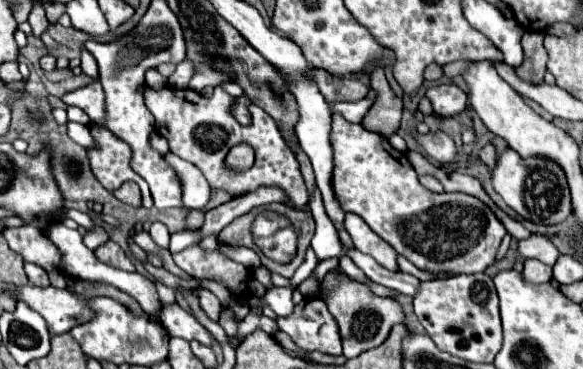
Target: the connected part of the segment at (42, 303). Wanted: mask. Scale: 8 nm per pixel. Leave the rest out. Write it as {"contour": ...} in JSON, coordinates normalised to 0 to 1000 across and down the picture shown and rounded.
{"contour":[[[45,772],[31,794],[31,816],[45,816],[58,843],[65,843],[79,864],[89,908],[117,902],[127,881],[141,881],[141,870],[161,859],[161,848],[148,837],[148,810],[123,799],[117,783]]]}

